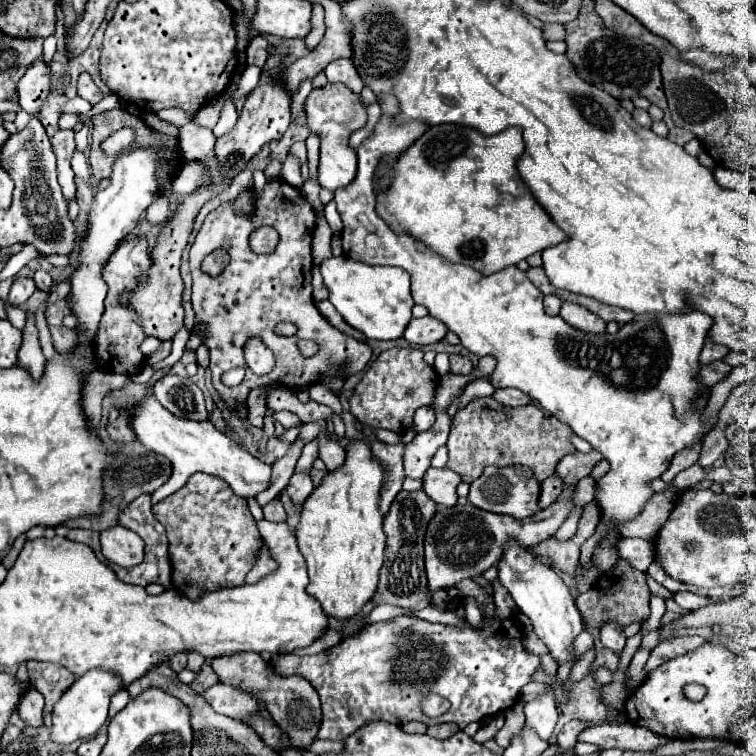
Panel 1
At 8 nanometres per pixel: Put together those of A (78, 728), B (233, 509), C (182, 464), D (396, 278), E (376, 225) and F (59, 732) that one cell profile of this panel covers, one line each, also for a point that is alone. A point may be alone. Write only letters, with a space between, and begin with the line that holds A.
A F
B
C
D
E

